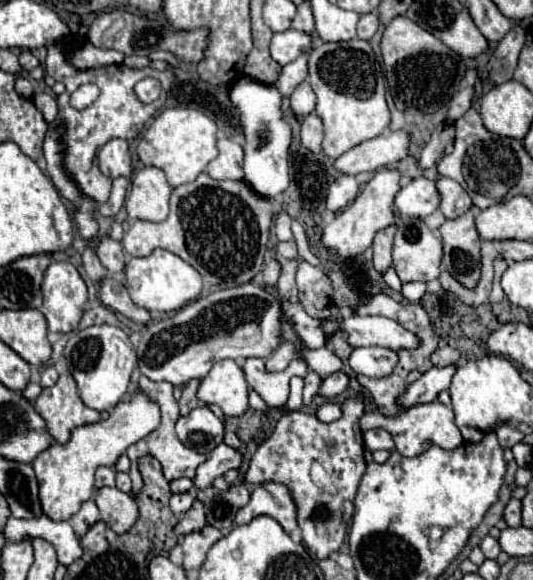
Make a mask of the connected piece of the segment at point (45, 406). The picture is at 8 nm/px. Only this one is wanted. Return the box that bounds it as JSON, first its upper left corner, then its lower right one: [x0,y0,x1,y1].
[34,373,100,443]

